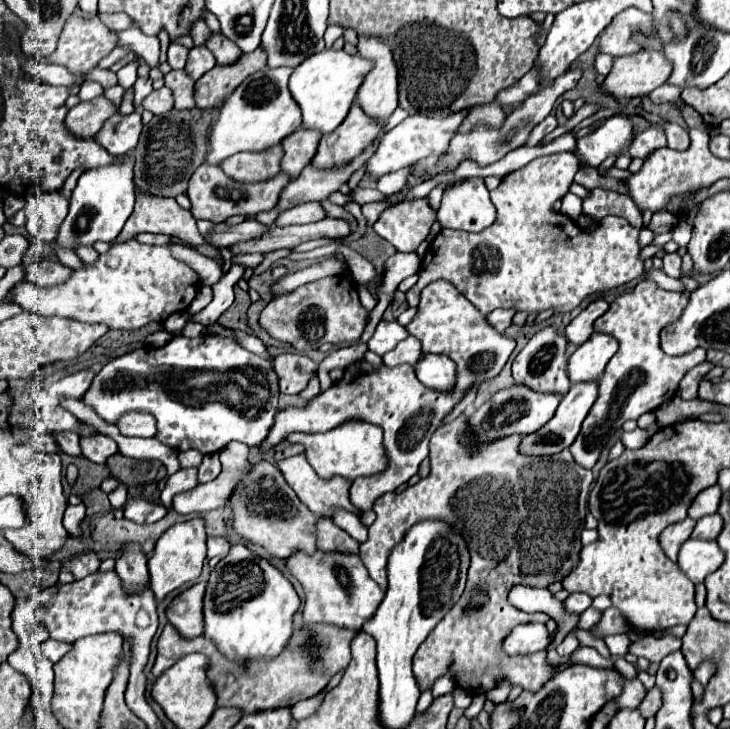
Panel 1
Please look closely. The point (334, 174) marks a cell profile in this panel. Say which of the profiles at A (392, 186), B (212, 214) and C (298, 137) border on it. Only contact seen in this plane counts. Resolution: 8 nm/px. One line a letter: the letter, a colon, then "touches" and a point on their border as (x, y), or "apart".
A: apart
B: touches (278, 201)
C: touches (302, 171)

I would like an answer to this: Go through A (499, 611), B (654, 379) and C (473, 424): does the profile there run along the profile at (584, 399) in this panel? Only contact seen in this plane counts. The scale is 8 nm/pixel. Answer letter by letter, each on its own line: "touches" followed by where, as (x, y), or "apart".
A: touches (538, 455)
B: touches (588, 412)
C: touches (547, 422)

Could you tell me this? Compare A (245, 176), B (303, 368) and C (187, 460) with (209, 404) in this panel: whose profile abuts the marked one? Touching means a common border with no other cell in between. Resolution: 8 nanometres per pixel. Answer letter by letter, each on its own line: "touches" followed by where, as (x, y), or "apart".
A: apart
B: touches (277, 377)
C: touches (192, 448)

